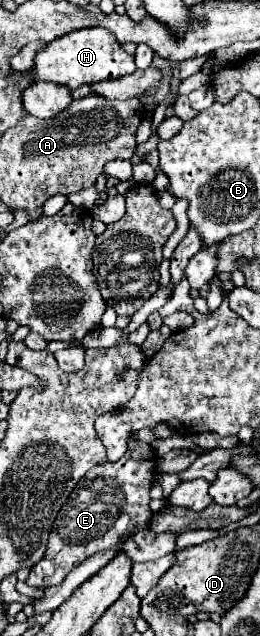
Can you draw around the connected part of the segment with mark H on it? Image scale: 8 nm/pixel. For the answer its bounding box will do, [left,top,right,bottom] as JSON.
[34,27,134,89]

